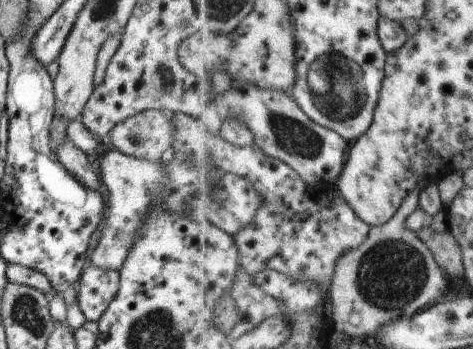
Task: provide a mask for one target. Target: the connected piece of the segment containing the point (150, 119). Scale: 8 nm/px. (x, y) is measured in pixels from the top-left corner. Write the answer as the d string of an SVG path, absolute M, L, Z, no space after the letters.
M147 110L115 125L106 140L121 153L155 163L172 152L174 132L172 115Z

